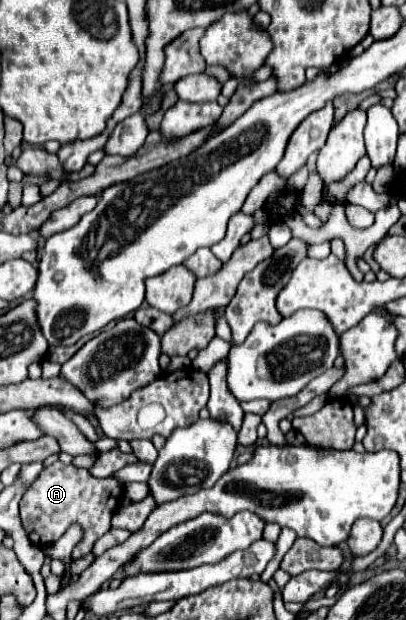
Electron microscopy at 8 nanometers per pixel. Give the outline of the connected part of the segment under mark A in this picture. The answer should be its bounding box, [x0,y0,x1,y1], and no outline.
[21,461,123,559]

